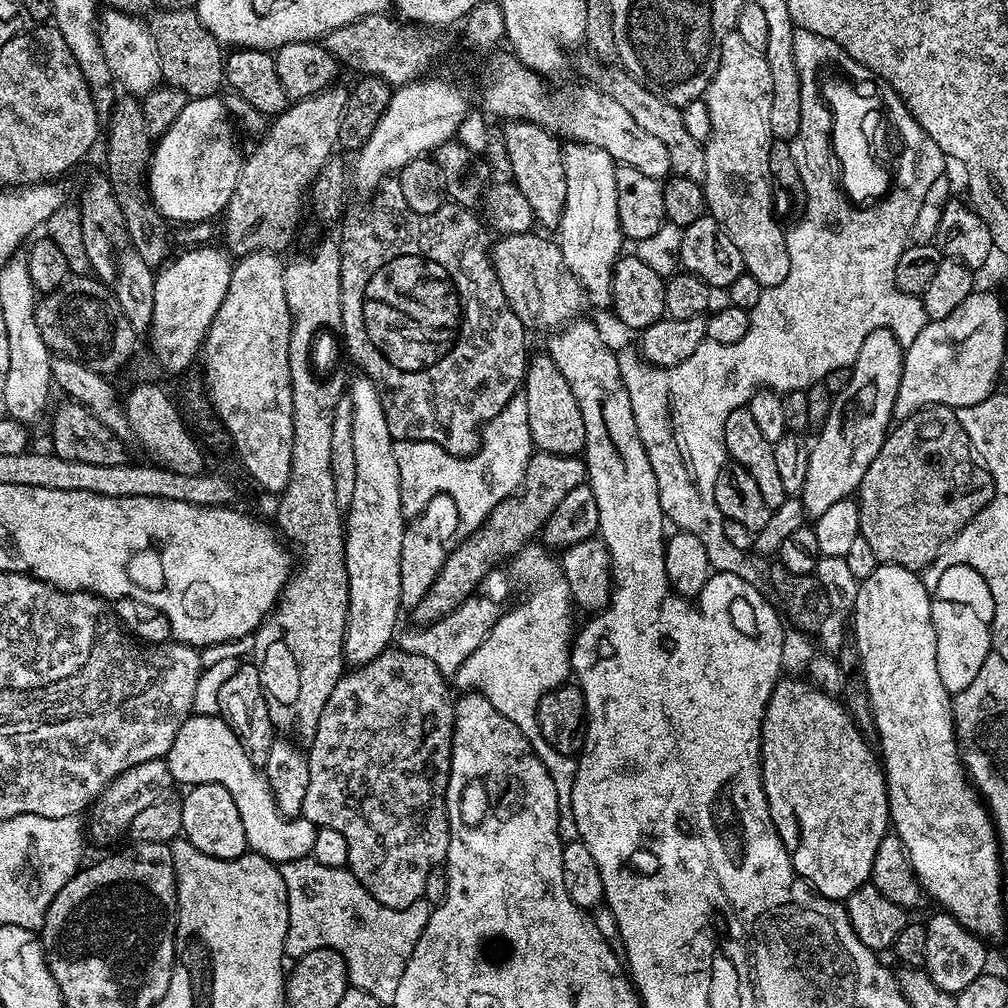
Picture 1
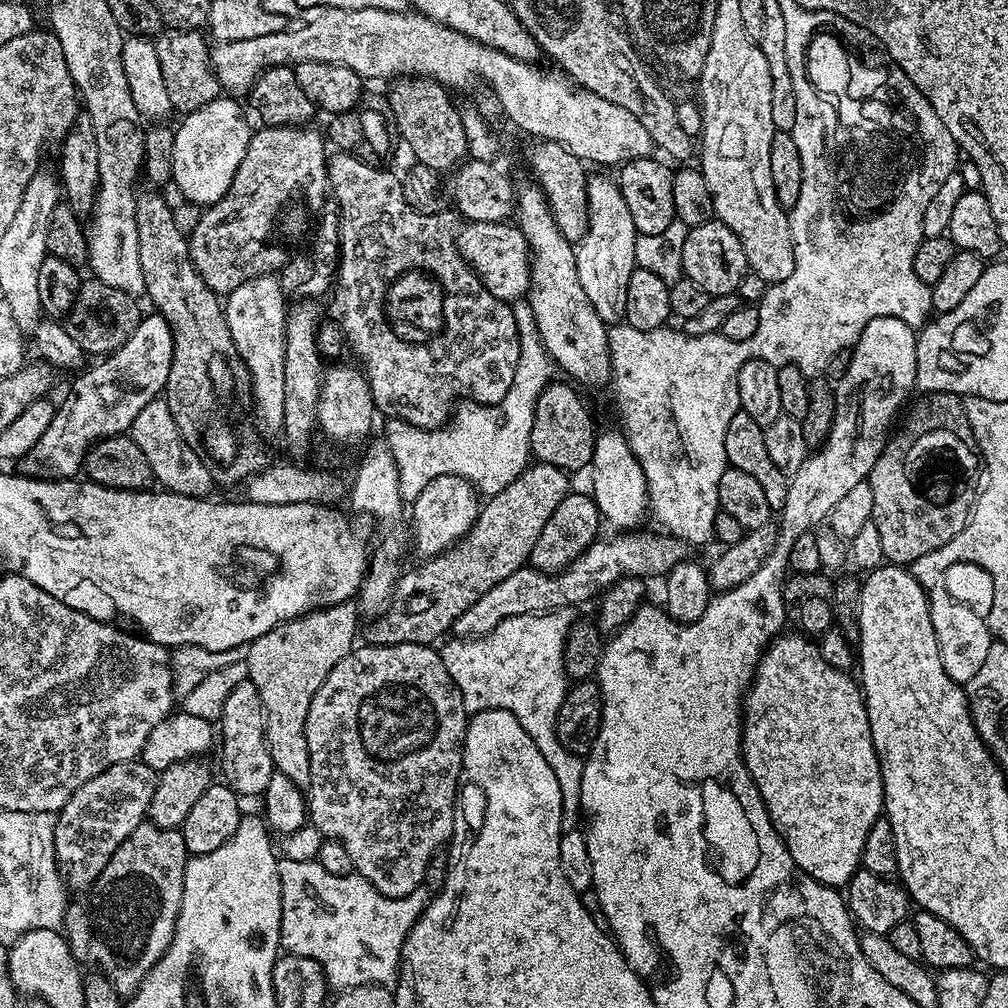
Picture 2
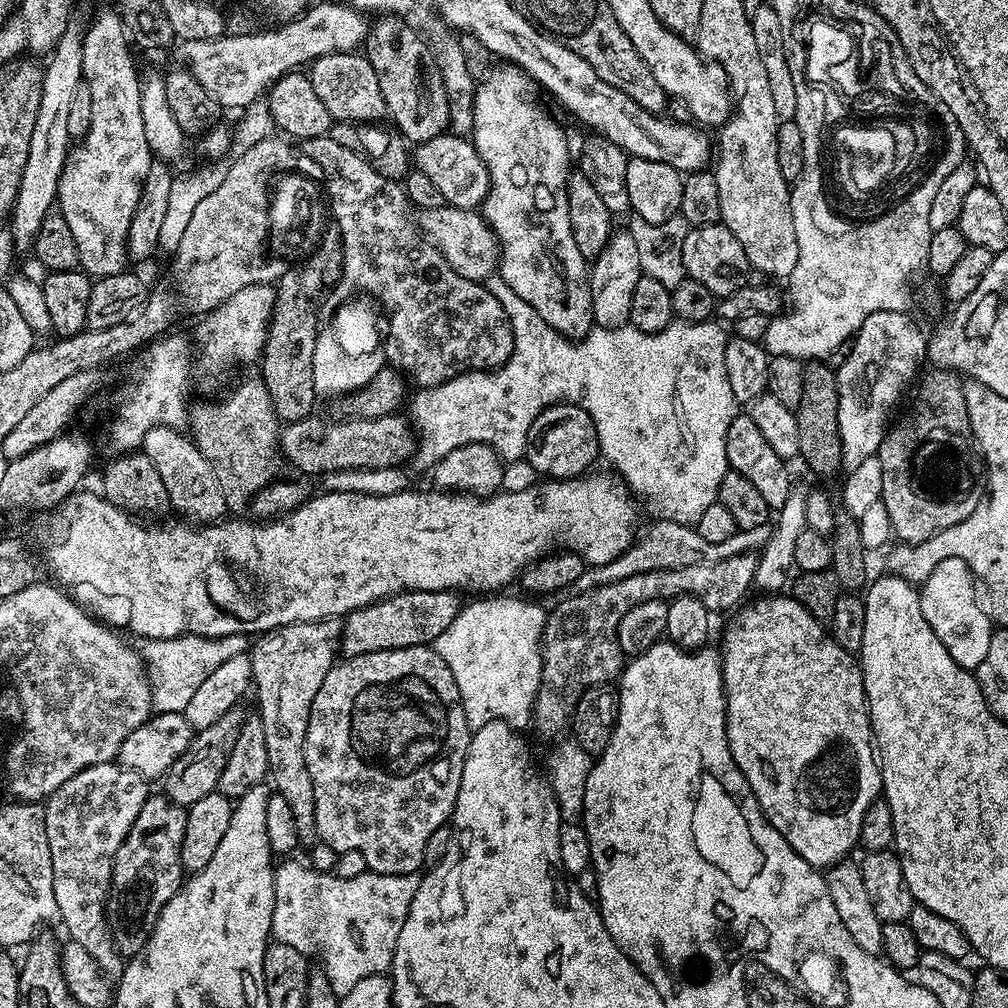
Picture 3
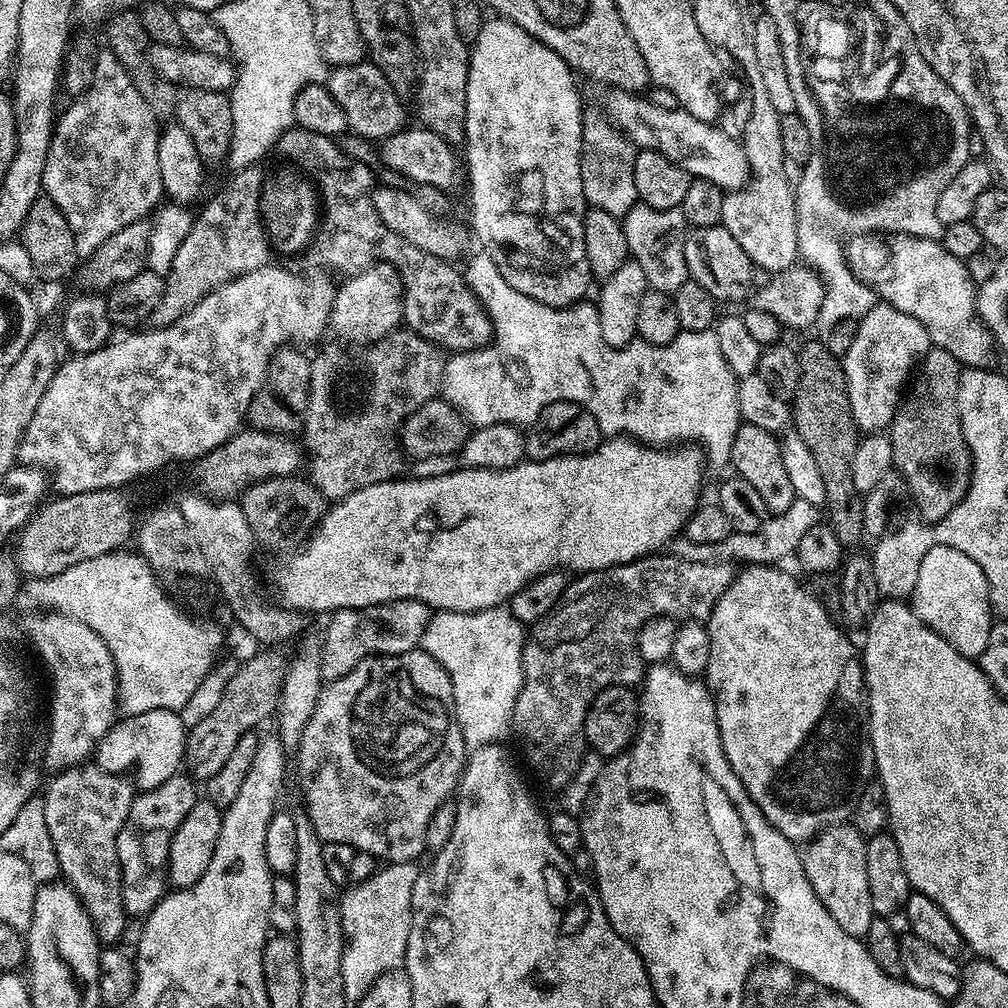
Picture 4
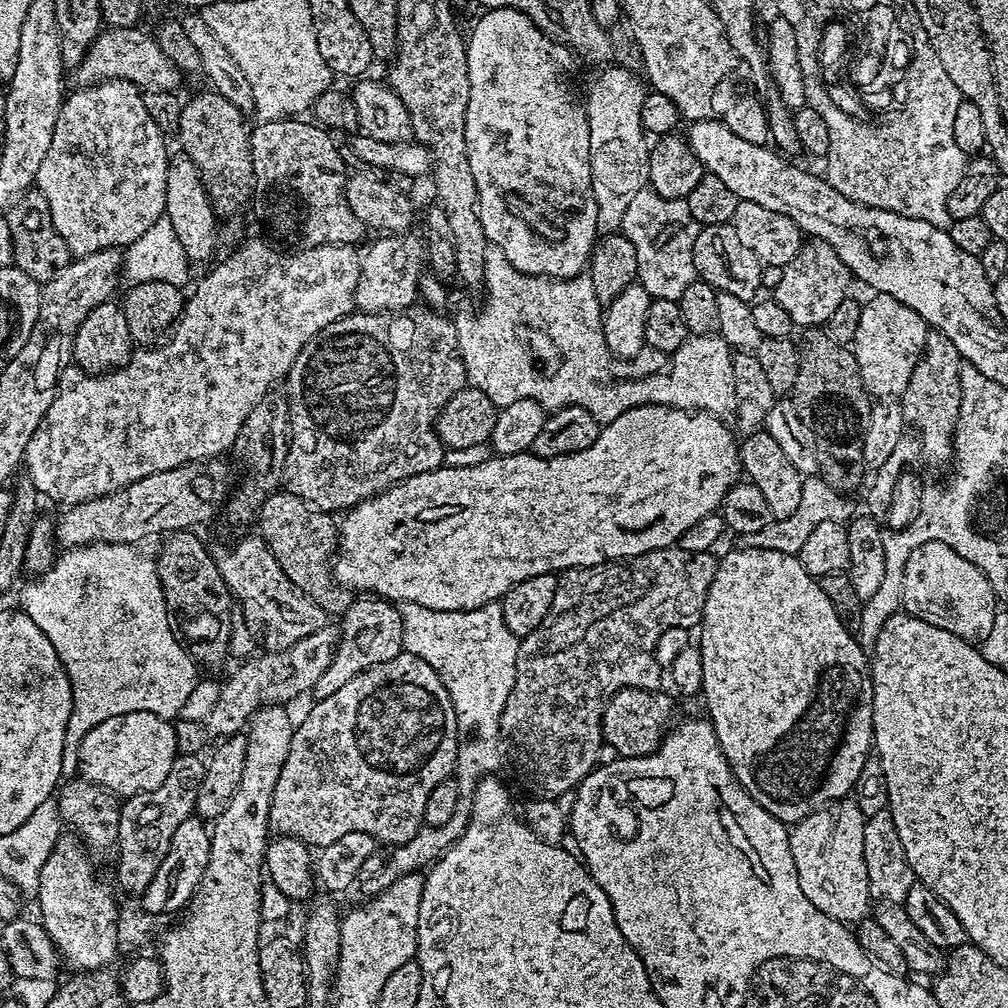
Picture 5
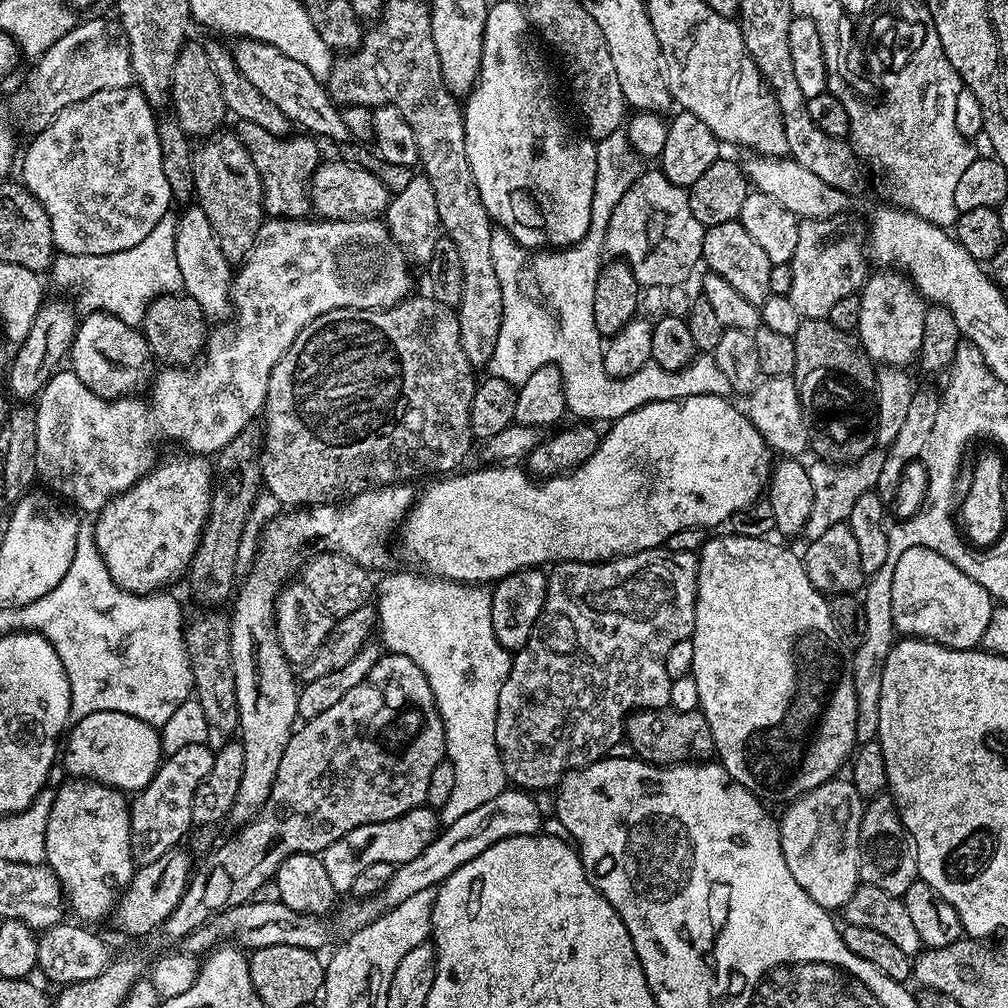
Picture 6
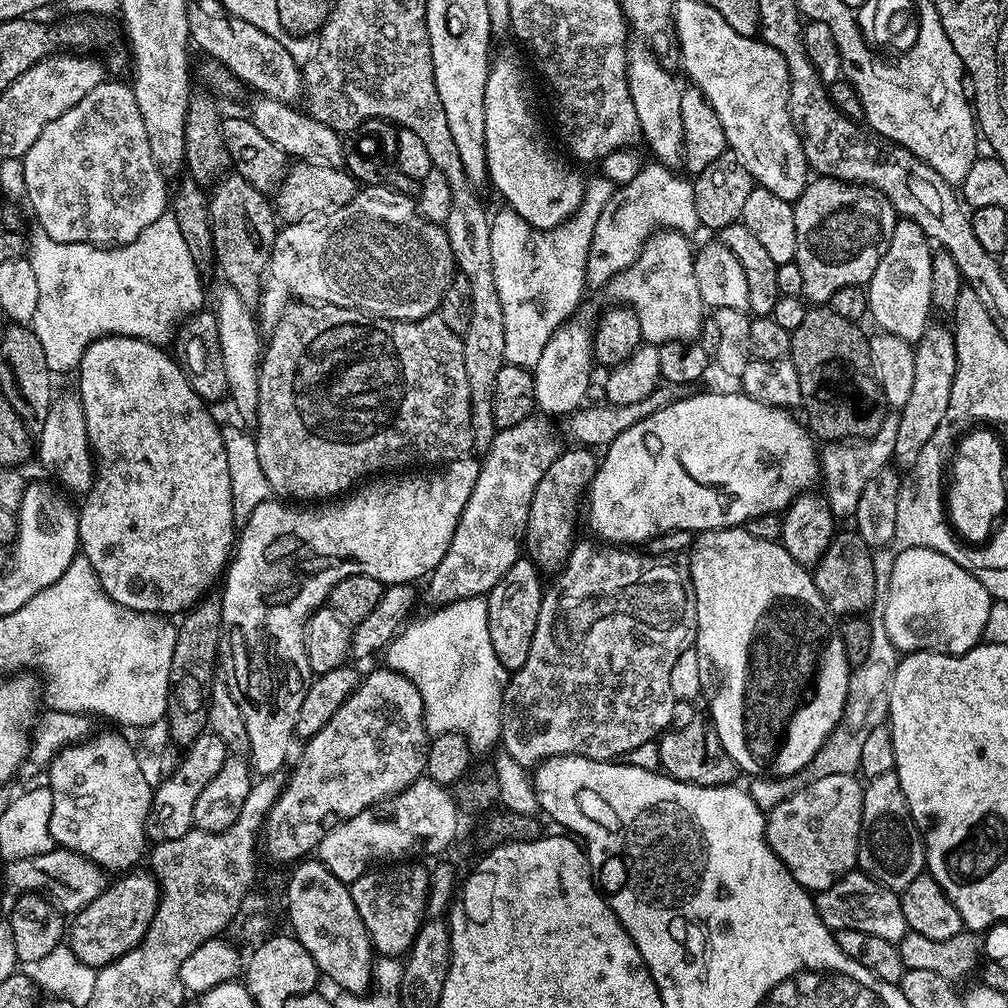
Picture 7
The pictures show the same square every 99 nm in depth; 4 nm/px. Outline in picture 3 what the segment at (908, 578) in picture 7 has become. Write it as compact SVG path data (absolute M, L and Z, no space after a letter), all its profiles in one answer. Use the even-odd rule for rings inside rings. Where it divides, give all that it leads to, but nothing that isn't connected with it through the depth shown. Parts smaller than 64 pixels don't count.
M945 558L942 562L938 562L938 566L934 566L934 570L930 570L930 578L926 578L926 582L919 585L918 588L922 602L922 618L926 618L926 622L930 622L930 630L934 630L934 634L938 634L938 642L942 642L942 646L946 646L950 658L954 658L954 662L958 662L958 666L969 670L976 669L982 662L982 658L986 658L986 650L990 650L990 638L994 631L994 621L986 611L982 600L982 605L980 605L980 600L976 597L976 588L978 592L978 584L970 566L966 566L966 562L962 562L962 558Z

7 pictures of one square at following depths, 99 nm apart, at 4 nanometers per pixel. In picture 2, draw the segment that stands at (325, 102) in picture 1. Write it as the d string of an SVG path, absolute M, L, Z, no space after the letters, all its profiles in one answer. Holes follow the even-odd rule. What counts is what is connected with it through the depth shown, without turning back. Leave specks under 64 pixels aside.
M260 126L253 131L252 137L250 138L250 146L246 146L246 158L242 158L242 166L238 166L238 174L234 174L234 182L230 182L230 190L226 190L226 194L221 200L207 205L207 207L197 215L196 225L192 227L191 233L188 236L188 249L192 255L192 261L194 262L196 269L200 271L200 277L204 279L209 290L217 294L230 293L238 286L242 286L242 282L252 280L256 276L266 276L275 273L287 263L290 257L289 253L284 253L278 245L271 244L271 242L268 241L268 235L271 234L272 228L274 232L278 221L281 219L282 213L285 211L286 205L292 200L290 198L295 192L301 192L309 201L306 199L304 200L307 201L313 209L315 209L314 207L321 207L320 209L325 207L325 205L323 206L324 192L326 196L330 185L328 182L328 156L326 155L326 151L324 152L324 146L326 147L325 137L321 135L321 133L319 136L319 134L312 129L312 126L297 126L294 128L291 128L290 126L282 126L281 128L266 128Z

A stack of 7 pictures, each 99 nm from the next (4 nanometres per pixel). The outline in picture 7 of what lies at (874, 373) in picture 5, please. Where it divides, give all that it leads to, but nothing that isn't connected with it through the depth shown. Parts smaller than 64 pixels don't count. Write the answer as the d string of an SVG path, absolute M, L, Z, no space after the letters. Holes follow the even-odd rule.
M897 219L894 234L882 262L878 262L878 270L868 279L868 311L879 331L889 332L898 338L915 342L922 338L927 330L930 317L933 315L932 253L927 234L912 220Z

